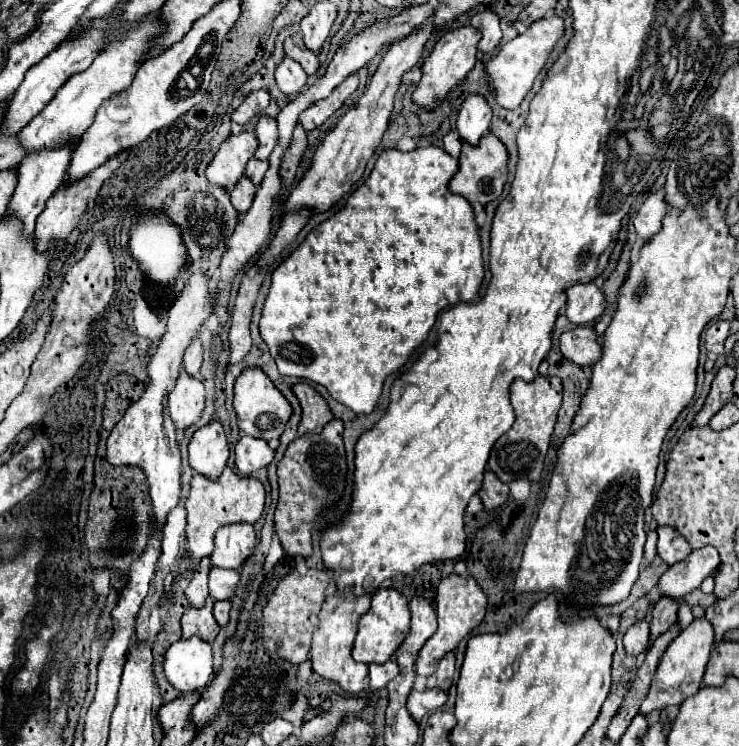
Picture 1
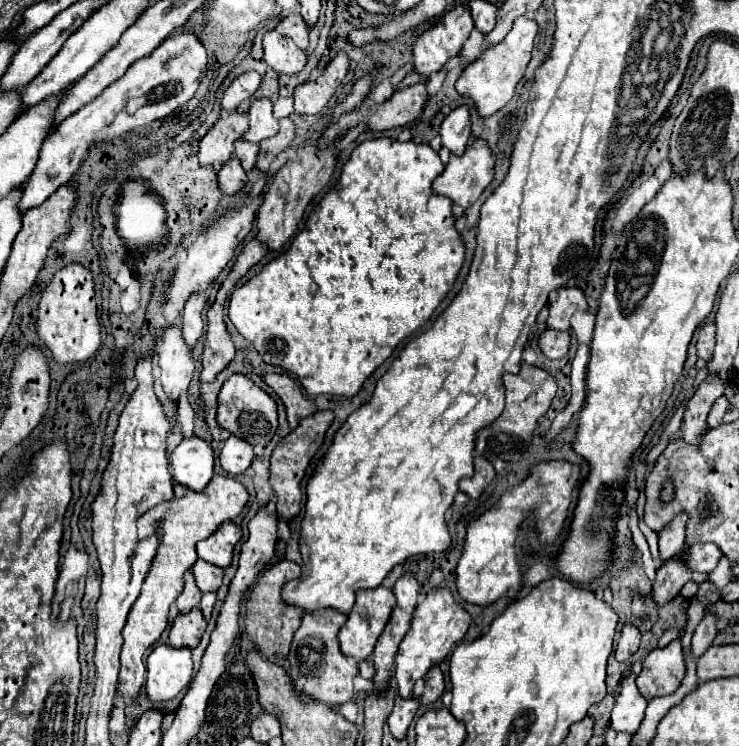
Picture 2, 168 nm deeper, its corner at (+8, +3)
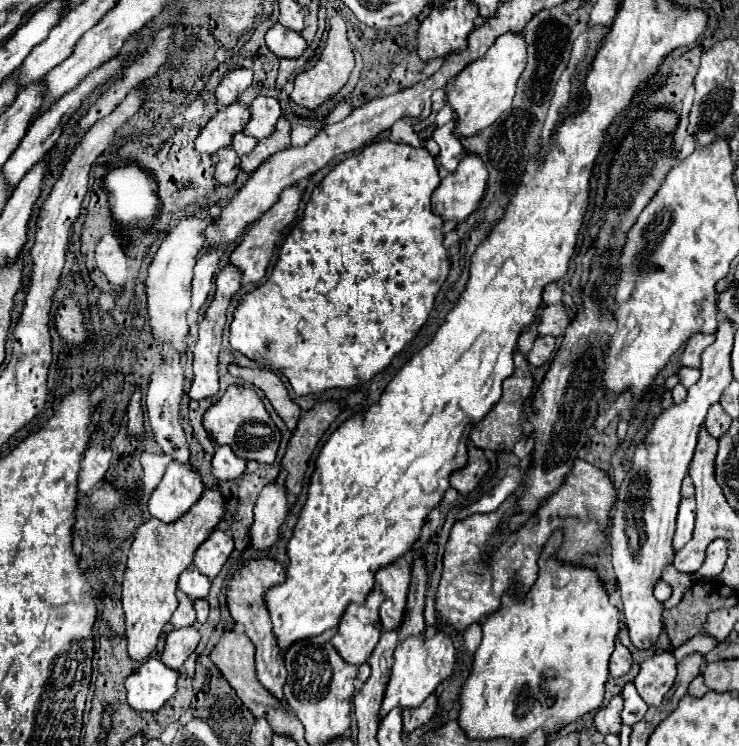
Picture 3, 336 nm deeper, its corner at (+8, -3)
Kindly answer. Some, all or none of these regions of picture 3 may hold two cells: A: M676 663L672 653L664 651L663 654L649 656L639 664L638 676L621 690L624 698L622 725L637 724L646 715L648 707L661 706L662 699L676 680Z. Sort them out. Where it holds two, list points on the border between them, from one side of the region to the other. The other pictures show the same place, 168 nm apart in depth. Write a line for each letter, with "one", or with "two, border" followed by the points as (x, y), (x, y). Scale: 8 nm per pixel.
A: two, border (633, 681), (637, 693), (649, 706)

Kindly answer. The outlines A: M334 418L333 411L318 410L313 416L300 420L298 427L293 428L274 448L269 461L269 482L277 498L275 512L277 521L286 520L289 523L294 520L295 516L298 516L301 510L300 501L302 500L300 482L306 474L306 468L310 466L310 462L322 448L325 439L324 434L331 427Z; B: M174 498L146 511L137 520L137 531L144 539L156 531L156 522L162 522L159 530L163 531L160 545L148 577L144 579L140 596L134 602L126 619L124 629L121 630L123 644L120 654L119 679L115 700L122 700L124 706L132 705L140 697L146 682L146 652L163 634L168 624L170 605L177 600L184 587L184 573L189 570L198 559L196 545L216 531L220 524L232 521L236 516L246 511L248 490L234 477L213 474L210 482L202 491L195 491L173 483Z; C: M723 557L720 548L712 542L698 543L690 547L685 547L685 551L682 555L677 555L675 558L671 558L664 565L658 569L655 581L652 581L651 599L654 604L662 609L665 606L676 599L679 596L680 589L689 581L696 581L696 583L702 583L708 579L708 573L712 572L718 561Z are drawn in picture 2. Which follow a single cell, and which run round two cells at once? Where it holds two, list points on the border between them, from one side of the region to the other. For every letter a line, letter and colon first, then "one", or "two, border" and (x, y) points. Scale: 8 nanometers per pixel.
A: one
B: one
C: two, border (681, 555), (683, 562), (691, 570), (707, 574)

